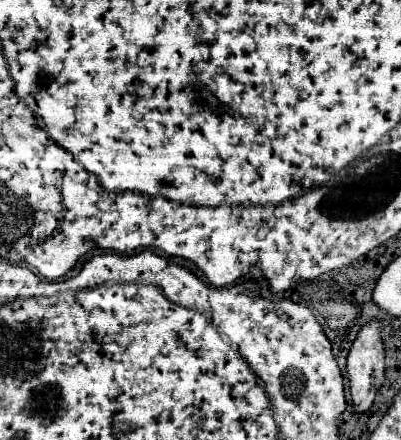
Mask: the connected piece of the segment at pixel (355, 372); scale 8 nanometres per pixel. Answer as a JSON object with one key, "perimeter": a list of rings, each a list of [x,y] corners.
{"perimeter":[[[369,322],[361,328],[347,356],[347,376],[353,412],[367,412],[385,380],[385,350],[379,322]]]}

